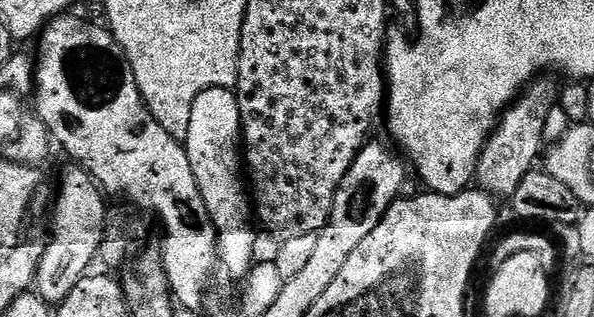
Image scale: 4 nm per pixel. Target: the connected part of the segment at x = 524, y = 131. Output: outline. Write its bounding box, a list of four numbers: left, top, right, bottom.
[475,78,561,198]

